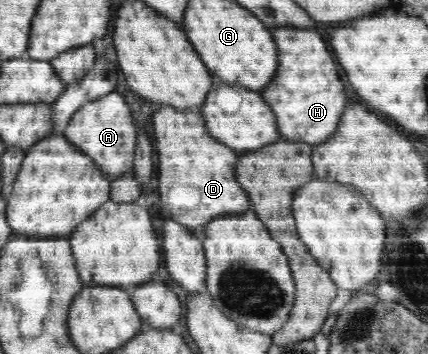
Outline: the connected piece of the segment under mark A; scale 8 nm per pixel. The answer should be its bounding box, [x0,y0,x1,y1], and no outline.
[63,91,138,181]

